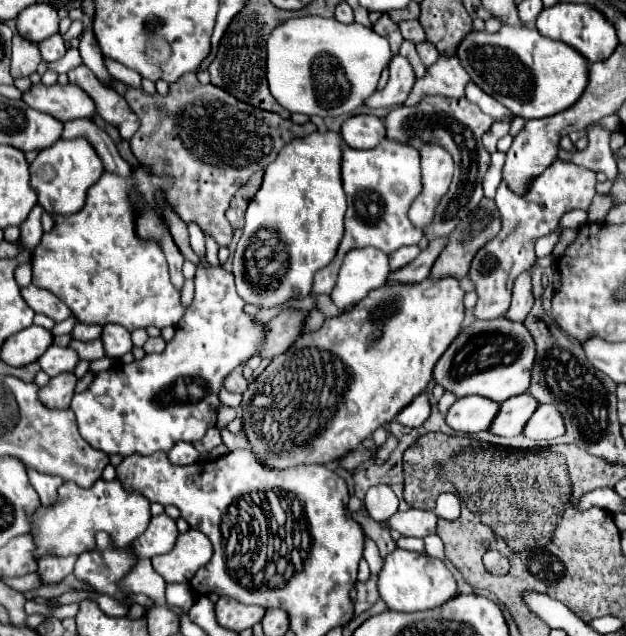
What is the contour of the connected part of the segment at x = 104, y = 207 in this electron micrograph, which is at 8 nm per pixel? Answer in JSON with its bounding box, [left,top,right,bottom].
[31,167,185,331]

